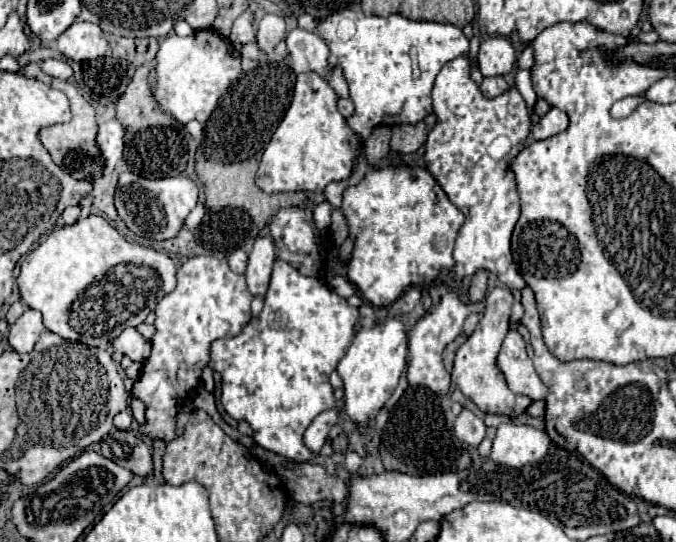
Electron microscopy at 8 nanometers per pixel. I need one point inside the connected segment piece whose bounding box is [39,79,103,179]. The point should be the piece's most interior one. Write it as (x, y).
(72, 145)

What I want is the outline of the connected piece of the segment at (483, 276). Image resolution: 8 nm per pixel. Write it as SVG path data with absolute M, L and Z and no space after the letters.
M479 269L473 277L471 277L471 287L469 287L469 301L471 303L477 303L485 297L485 291L487 291L487 271L485 269Z

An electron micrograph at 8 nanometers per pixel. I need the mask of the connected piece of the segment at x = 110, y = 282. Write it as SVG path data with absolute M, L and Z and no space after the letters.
M89 215L83 221L79 219L73 225L51 231L35 251L27 253L21 261L17 283L23 303L43 313L43 323L49 331L69 341L81 341L91 347L101 347L107 345L107 341L119 337L125 327L137 327L139 323L143 323L149 311L155 309L155 303L161 301L165 293L175 289L177 279L175 263L167 253L129 243L103 217Z

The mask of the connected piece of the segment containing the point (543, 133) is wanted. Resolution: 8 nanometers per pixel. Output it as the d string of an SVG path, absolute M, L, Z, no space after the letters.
M551 107L551 109L539 119L539 123L533 125L531 133L533 133L535 139L549 139L549 137L553 137L553 135L565 131L567 125L569 125L567 115L565 115L561 109Z

